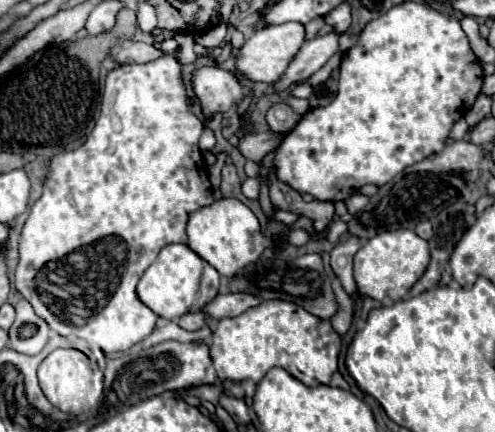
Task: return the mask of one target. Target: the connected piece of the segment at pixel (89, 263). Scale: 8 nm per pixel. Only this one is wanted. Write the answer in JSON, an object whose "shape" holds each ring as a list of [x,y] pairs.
{"shape":[[[166,39],[160,45],[160,51],[164,53],[160,59],[152,61],[152,63],[144,63],[144,65],[120,65],[116,69],[112,69],[106,77],[106,89],[104,89],[104,97],[102,97],[102,113],[100,119],[96,121],[96,127],[92,129],[92,133],[88,135],[88,139],[74,151],[64,151],[58,153],[50,159],[50,175],[44,181],[42,187],[42,195],[40,199],[32,205],[28,219],[22,227],[20,233],[20,261],[16,267],[16,289],[22,293],[24,299],[30,301],[30,305],[34,307],[34,311],[46,319],[46,323],[60,335],[68,337],[80,337],[92,345],[98,345],[106,355],[110,353],[118,353],[118,351],[126,351],[132,345],[136,345],[138,341],[146,339],[158,321],[158,315],[148,309],[136,295],[136,285],[140,281],[140,277],[144,275],[144,271],[154,263],[156,255],[160,253],[160,249],[168,243],[186,243],[186,223],[188,223],[188,215],[192,211],[198,211],[206,205],[214,203],[212,197],[212,185],[208,181],[206,175],[206,163],[202,157],[202,151],[198,147],[198,139],[204,131],[204,123],[190,113],[188,103],[186,103],[186,89],[184,89],[184,81],[182,81],[182,65],[176,57],[178,51],[178,43],[174,39]]]}

